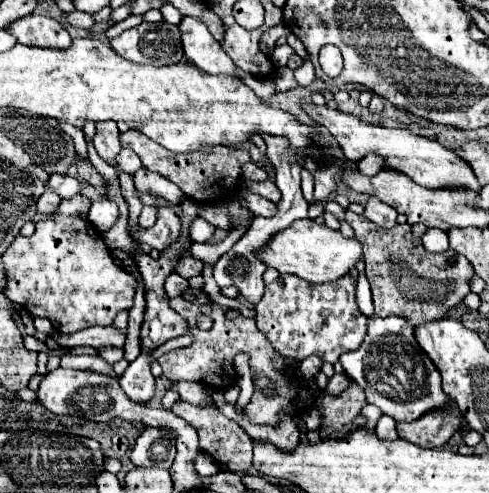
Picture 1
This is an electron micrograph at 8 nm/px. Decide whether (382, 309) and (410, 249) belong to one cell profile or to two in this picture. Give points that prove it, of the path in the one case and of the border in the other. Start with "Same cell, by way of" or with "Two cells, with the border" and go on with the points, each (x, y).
Same cell, by way of (393, 289)

